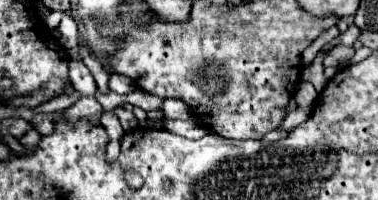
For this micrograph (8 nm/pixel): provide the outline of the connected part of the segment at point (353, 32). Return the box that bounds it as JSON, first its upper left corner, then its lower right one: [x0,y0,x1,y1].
[339,24,361,47]

